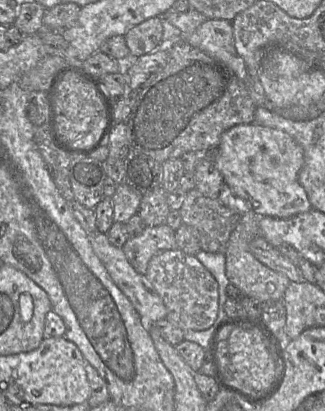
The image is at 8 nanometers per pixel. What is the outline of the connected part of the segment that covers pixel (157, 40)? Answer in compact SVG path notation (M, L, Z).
M152 17L129 29L124 38L131 58L138 58L163 47L163 18Z

